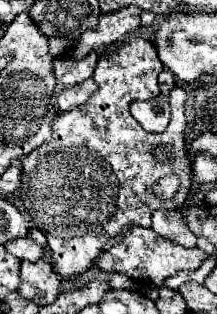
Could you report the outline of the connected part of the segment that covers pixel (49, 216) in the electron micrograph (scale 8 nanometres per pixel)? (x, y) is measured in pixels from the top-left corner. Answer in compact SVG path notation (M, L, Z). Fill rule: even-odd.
M130 35L114 51L100 55L98 65L94 69L94 77L92 77L98 85L96 93L84 105L57 115L52 121L52 139L22 159L24 173L20 177L20 199L34 227L38 227L46 235L48 247L52 251L54 269L56 273L60 273L60 277L68 279L68 277L86 273L92 267L94 259L102 253L110 237L126 233L132 225L150 227L152 225L150 217L156 209L180 211L190 195L192 159L184 141L186 91L182 87L174 87L170 91L168 99L170 99L172 119L170 119L170 127L164 133L144 131L128 111L132 101L148 101L160 95L160 87L158 87L160 71L162 71L162 61L158 59L154 43L142 35ZM156 145L164 145L164 149L168 149L168 161L154 157L152 149L156 149ZM172 173L176 173L180 179L178 195L174 199L158 199L152 193L152 185L158 179Z

